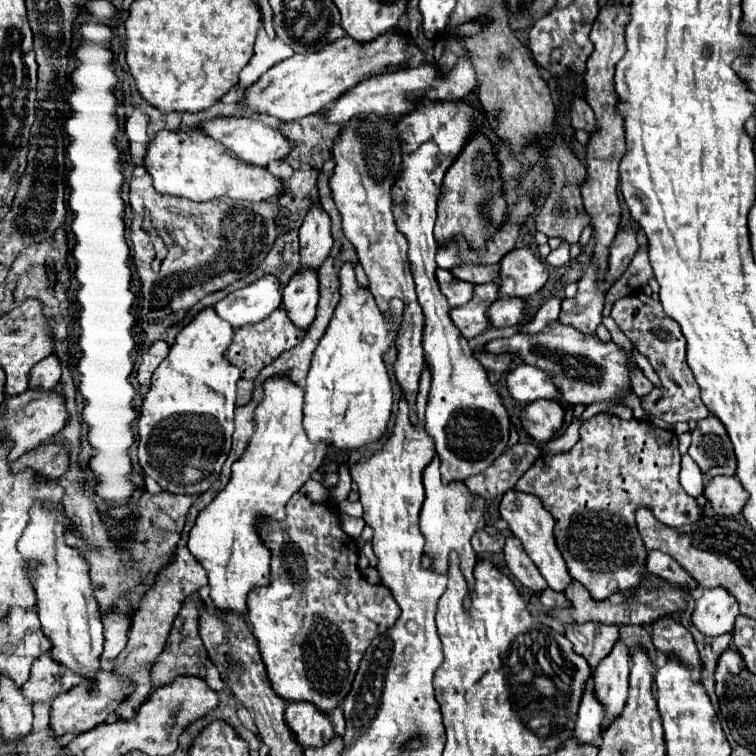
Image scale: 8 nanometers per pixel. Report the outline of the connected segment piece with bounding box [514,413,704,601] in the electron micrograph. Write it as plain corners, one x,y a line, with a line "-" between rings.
598,413
580,427
580,441
570,451
558,455
542,453
542,457
538,457
536,463
520,477
514,489
536,495
542,501
544,509
556,521
554,537
566,561
568,573
572,575
574,581
582,583
588,589
592,599
604,601
614,593
632,597
636,589
644,585
642,577
648,573
644,569
648,551
636,529
634,521
636,509
648,507
660,523
670,527
696,523
704,517
702,509
696,505
696,499
690,497
678,483
678,473
680,473
680,453
676,433
652,425
650,421
638,419
624,421
618,417

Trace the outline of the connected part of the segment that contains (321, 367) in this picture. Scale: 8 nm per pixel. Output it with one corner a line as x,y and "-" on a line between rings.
350,263
342,265
340,271
340,303
334,311
334,317
328,325
328,331
320,339
312,365
306,377
306,395
304,395
304,431
312,443
326,443
332,445
340,451
356,451
362,445
378,441
390,421
392,413
392,383
386,371
386,365
382,361
382,353
394,345
394,335
392,325
388,323
388,317
380,313
376,307
376,301
368,289
358,287
354,269

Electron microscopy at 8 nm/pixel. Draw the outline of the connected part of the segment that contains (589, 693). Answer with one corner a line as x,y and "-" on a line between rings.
588,679
584,697
580,703
580,711
578,711
574,737
584,743
598,743
602,721
604,721
604,707
596,701
594,691
592,691
592,679

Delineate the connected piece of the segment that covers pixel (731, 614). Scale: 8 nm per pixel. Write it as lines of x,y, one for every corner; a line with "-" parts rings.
704,589
702,595
696,599
692,623
700,633
716,637
730,633
738,615
740,611
736,599
726,589

